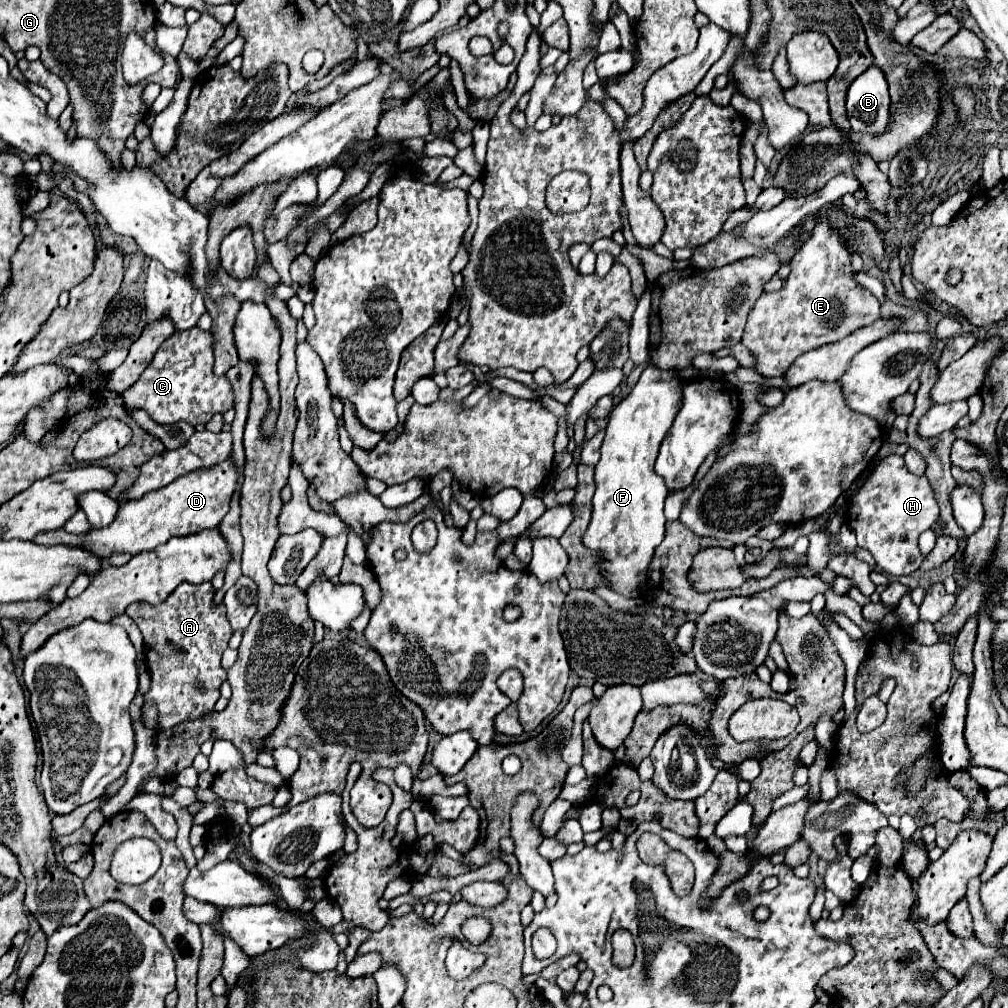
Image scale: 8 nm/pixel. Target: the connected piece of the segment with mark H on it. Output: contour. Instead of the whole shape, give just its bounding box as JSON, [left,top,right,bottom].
[847,455,939,575]

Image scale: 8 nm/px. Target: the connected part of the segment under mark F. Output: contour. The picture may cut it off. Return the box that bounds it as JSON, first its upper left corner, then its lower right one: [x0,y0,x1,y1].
[583,365,685,597]

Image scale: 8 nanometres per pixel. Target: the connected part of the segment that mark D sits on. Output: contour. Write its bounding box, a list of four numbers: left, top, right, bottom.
[33,457,241,559]

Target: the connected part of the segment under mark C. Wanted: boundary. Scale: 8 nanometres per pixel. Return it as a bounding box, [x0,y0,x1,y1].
[123,327,233,425]

